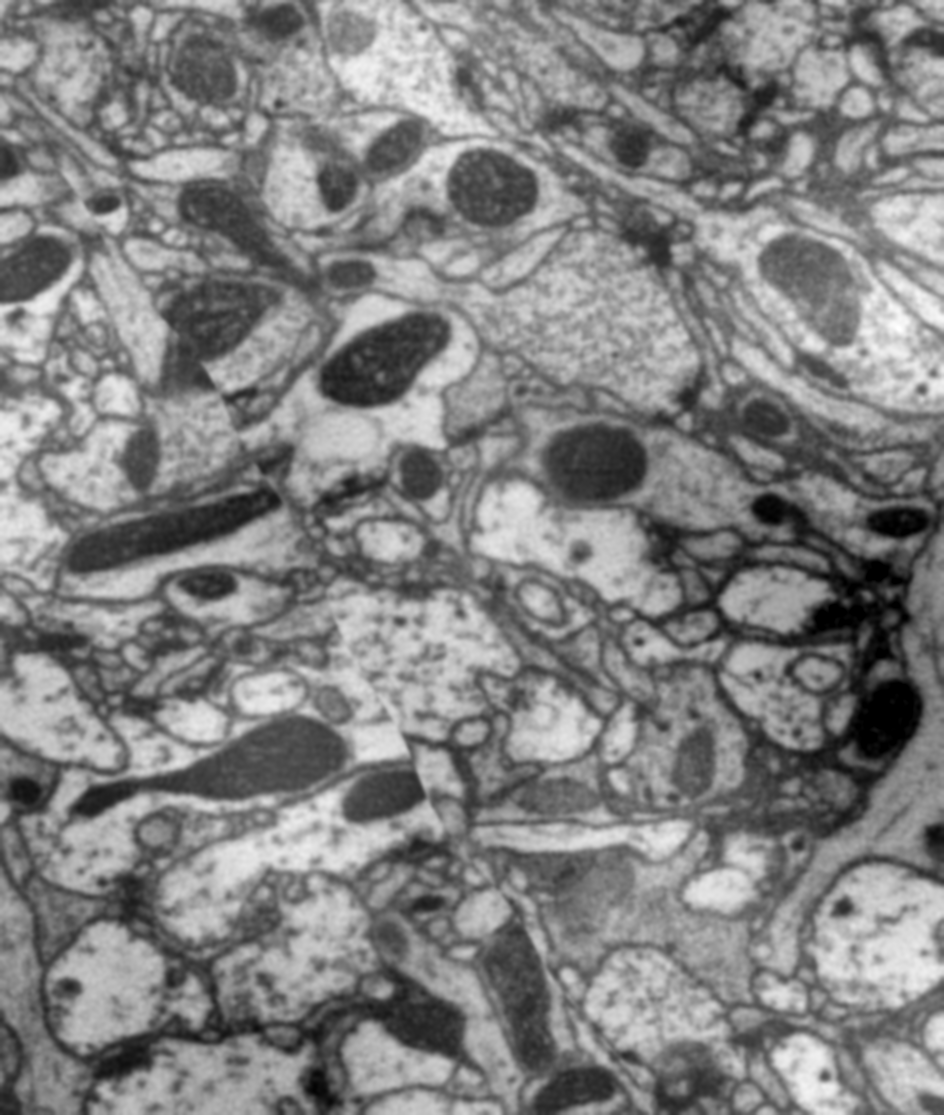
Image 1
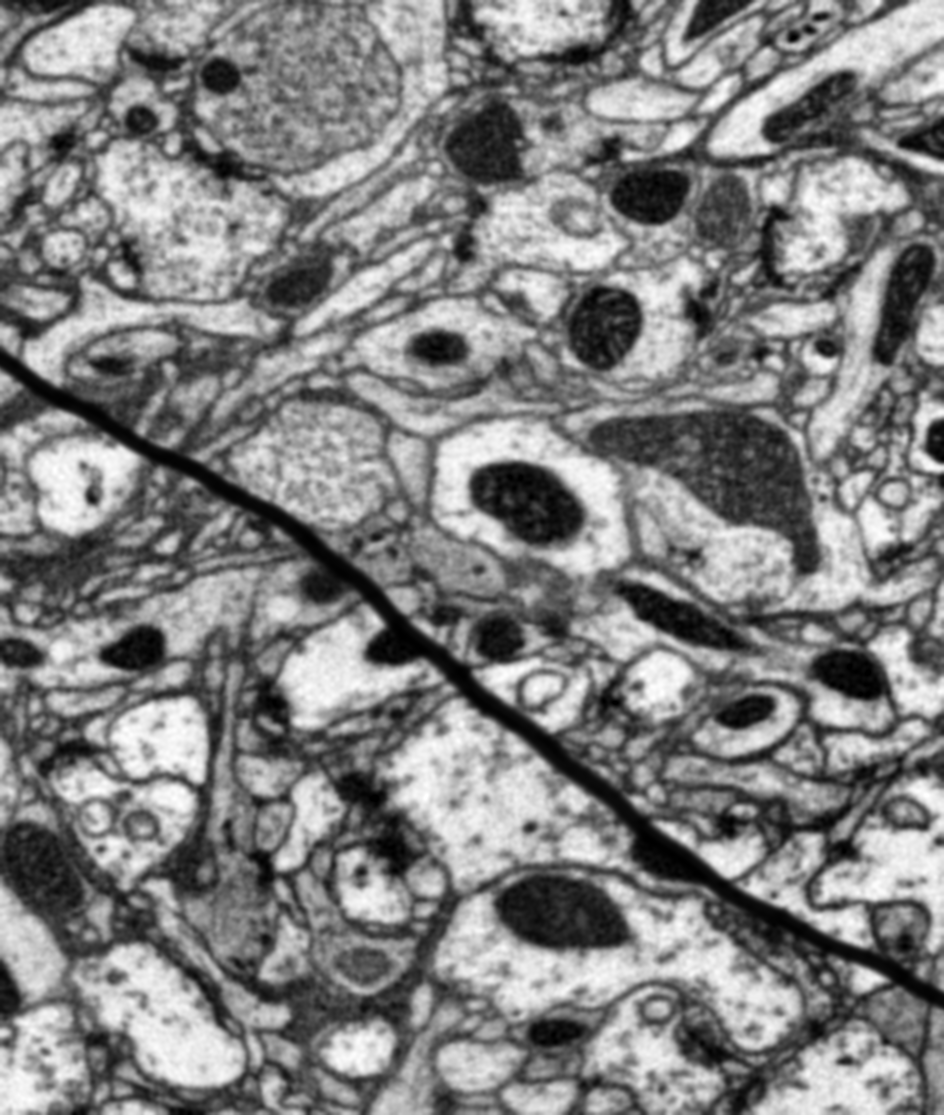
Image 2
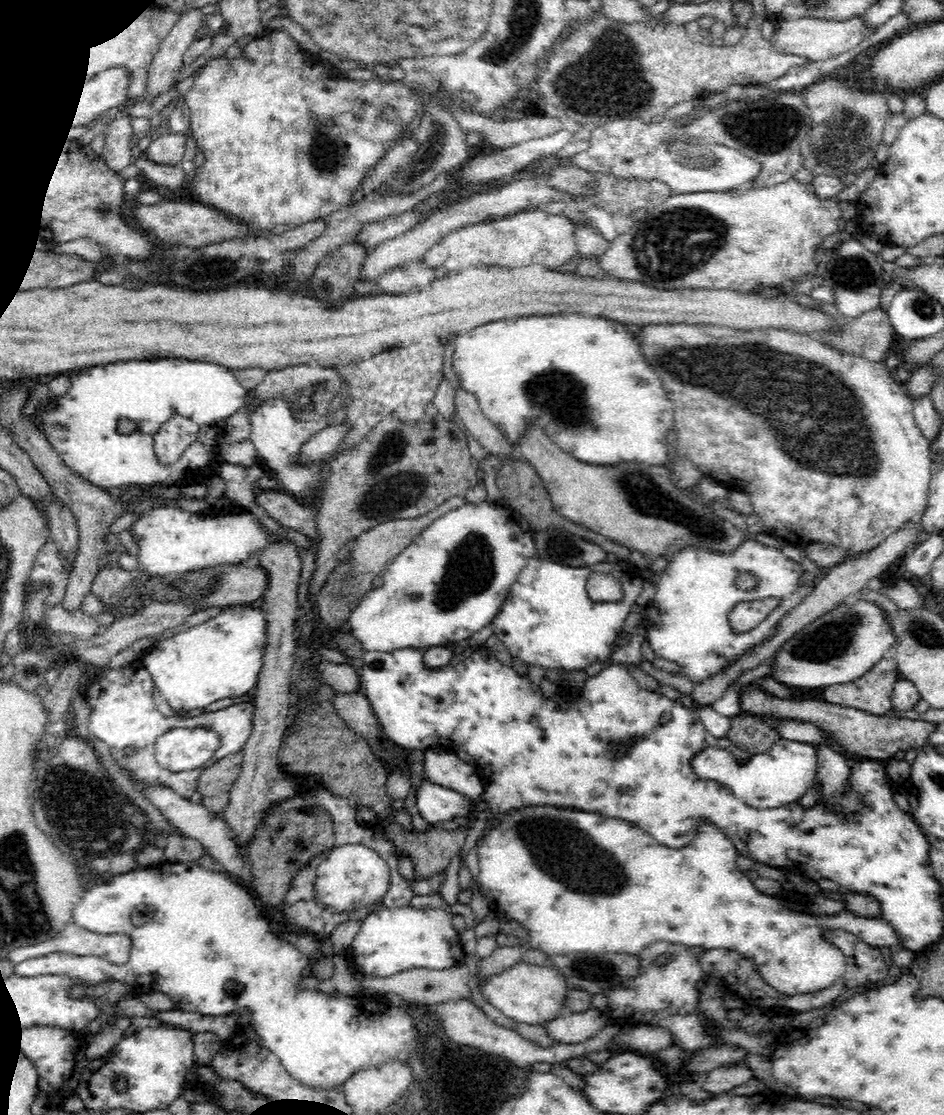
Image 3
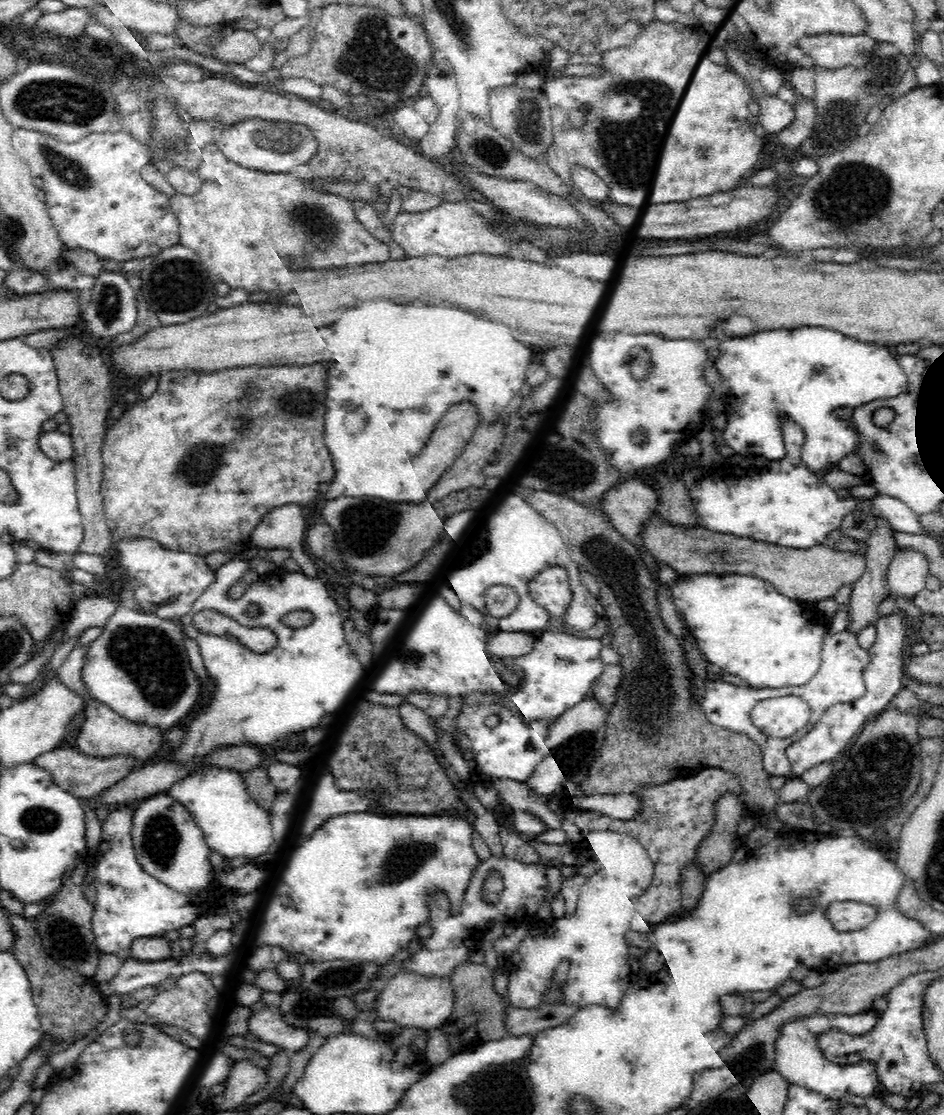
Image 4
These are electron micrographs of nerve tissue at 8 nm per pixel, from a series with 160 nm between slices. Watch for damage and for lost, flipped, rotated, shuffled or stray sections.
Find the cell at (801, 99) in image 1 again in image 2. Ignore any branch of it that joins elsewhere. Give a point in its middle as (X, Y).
(90, 216)

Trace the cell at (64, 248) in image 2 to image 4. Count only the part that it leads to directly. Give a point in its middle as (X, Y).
(774, 115)

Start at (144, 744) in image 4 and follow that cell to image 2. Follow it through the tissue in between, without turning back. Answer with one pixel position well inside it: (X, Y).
(801, 753)

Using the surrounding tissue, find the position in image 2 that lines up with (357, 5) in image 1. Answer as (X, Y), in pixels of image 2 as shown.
(565, 178)

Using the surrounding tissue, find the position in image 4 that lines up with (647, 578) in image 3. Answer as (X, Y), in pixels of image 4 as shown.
(353, 618)

